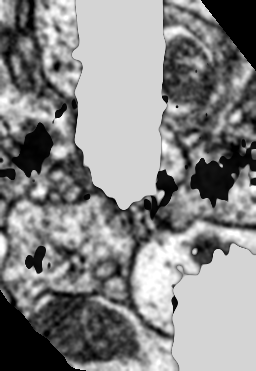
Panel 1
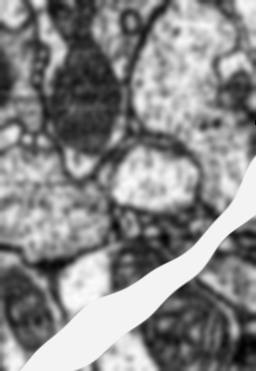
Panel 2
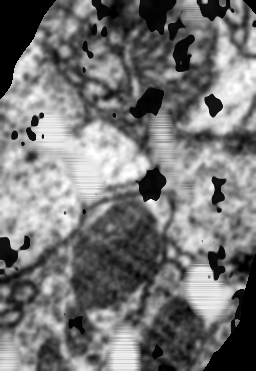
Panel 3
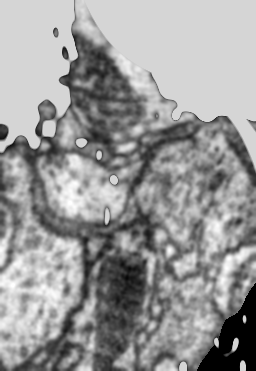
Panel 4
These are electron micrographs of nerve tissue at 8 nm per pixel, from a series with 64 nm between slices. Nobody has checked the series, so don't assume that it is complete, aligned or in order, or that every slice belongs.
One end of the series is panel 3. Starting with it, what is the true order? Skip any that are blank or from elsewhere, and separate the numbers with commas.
3, 2, 4, 1

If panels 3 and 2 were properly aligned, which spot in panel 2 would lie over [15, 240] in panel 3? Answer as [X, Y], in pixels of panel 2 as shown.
[175, 61]

